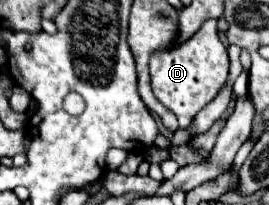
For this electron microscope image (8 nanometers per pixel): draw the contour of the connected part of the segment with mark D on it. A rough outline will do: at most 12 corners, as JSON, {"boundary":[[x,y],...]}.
{"boundary":[[217,20],[153,52],[159,102],[187,128],[227,82]]}

